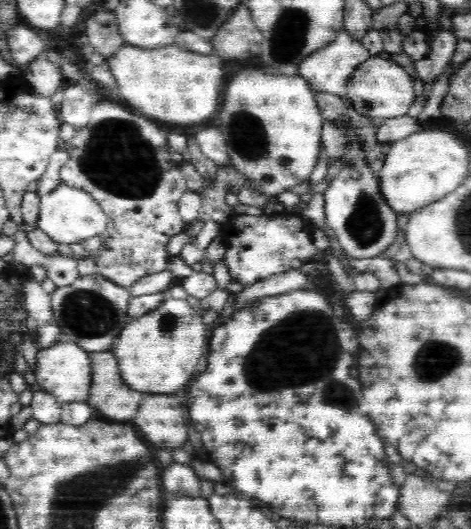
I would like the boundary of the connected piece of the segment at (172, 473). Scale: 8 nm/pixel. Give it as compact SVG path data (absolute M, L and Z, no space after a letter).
M171 462L162 467L160 472L163 489L174 495L201 495L201 479L191 464Z

